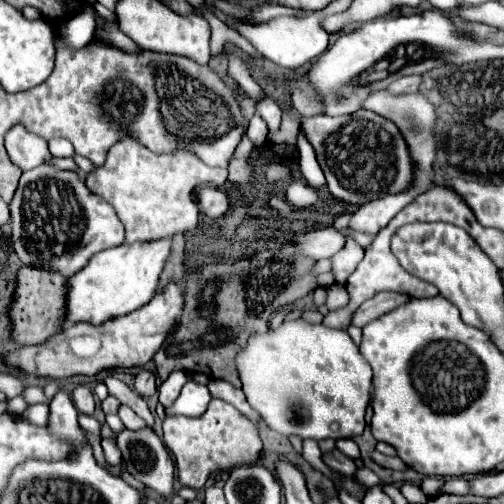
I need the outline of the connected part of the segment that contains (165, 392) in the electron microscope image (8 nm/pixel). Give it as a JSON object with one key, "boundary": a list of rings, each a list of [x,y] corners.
{"boundary":[[[180,370],[172,372],[172,374],[160,384],[160,390],[158,390],[158,394],[160,394],[160,402],[162,402],[164,406],[170,406],[170,404],[178,398],[182,386],[184,386],[188,380],[190,380],[188,372],[180,372]]]}

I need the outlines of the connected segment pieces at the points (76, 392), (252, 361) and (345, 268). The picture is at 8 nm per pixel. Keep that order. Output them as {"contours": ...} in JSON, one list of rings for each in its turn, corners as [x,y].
{"contours":[[[[78,386],[72,390],[72,400],[80,412],[94,412],[94,394],[88,386]]],[[[286,320],[282,322],[278,328],[270,328],[266,334],[252,334],[244,346],[244,350],[240,350],[236,354],[236,370],[240,374],[240,382],[242,382],[242,390],[248,398],[248,404],[260,414],[260,418],[268,424],[270,430],[290,438],[290,436],[298,436],[302,440],[326,440],[326,438],[332,438],[332,440],[340,440],[340,438],[354,438],[354,436],[360,436],[364,432],[364,414],[366,414],[366,408],[368,408],[368,402],[370,402],[370,388],[372,388],[372,370],[370,366],[364,362],[364,358],[360,356],[358,352],[358,346],[352,342],[352,338],[348,336],[348,332],[344,330],[334,330],[334,328],[328,328],[324,324],[310,324],[306,320]]],[[[348,238],[348,244],[332,258],[332,272],[340,284],[346,284],[348,276],[360,264],[362,256],[364,256],[364,250],[352,238]]]]}

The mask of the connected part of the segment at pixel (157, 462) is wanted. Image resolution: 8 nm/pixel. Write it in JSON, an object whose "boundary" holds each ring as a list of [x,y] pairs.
{"boundary":[[[152,428],[122,430],[118,434],[118,448],[122,450],[126,470],[140,480],[144,486],[160,492],[162,496],[172,494],[174,462],[164,442],[154,434]]]}

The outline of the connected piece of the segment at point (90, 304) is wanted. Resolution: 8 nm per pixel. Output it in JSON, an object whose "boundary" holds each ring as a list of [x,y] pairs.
{"boundary":[[[168,238],[154,240],[154,242],[134,242],[134,244],[124,242],[122,246],[114,246],[114,248],[108,248],[104,252],[98,252],[96,256],[92,256],[92,260],[86,264],[86,268],[76,272],[76,276],[72,276],[68,280],[66,324],[80,322],[80,320],[90,320],[92,324],[102,324],[104,320],[108,320],[108,316],[122,316],[124,312],[132,312],[132,310],[148,304],[158,290],[158,280],[164,270],[166,258],[170,256],[170,246],[172,246],[172,240],[168,240]]]}

